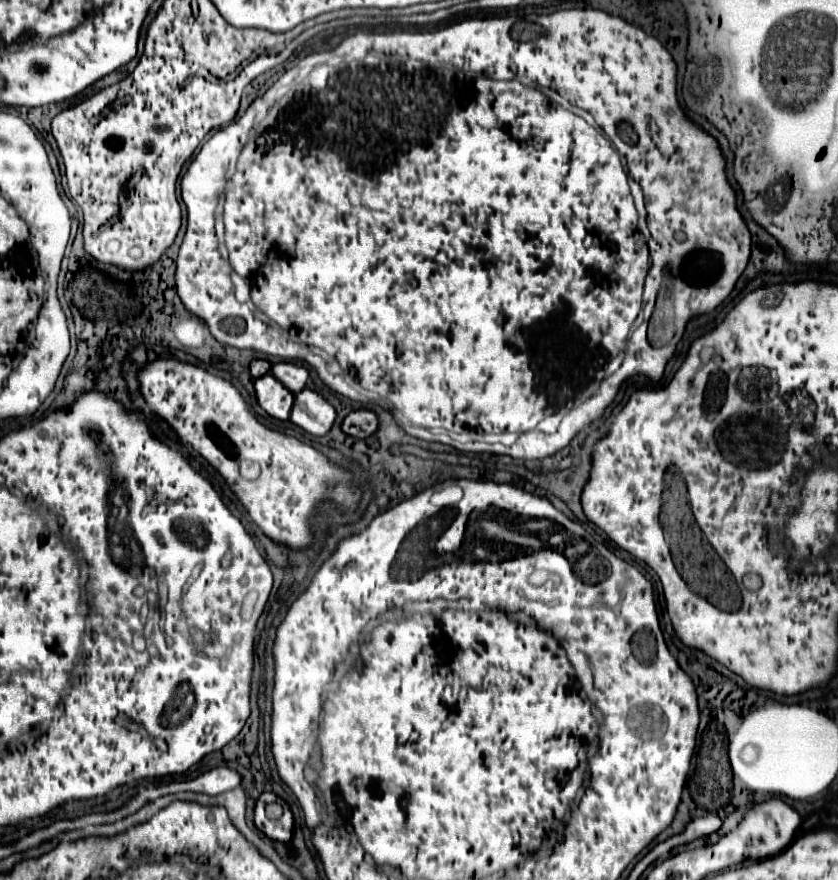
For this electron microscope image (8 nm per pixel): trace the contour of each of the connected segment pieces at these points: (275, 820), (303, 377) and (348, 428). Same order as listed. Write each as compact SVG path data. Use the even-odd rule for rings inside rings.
M261 793L257 799L255 825L273 841L289 843L293 837L293 813L275 793Z
M283 361L283 363L277 363L271 367L271 373L281 379L281 383L291 389L291 393L299 393L301 389L305 389L307 385L307 379L309 379L309 371L301 365L295 365L295 363L289 363L289 361Z
M355 409L345 417L341 427L347 435L357 437L357 439L365 439L377 431L379 417L377 417L377 413L373 413L369 409Z

